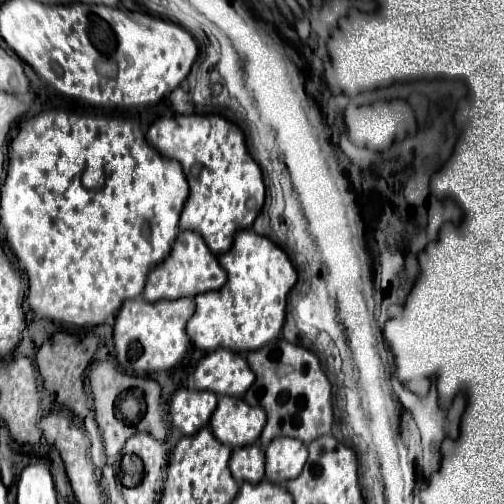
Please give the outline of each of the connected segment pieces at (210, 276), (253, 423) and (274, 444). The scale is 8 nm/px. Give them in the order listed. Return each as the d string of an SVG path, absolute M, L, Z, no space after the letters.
M182 230L176 236L176 242L172 246L172 252L166 256L164 262L152 268L146 280L144 288L144 298L148 302L158 302L158 300L176 300L182 296L196 296L200 292L210 292L210 290L220 290L226 282L226 272L222 270L216 254L202 242L200 234L194 234L190 230Z
M218 398L218 406L210 418L214 436L232 448L258 442L266 424L266 412L260 406L250 406L244 398Z
M274 438L266 448L266 478L282 484L296 478L308 458L308 448L298 438Z

